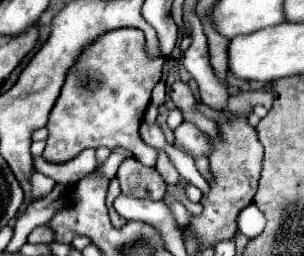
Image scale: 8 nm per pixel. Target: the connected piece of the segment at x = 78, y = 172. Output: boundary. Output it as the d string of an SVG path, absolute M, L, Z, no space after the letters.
M85 149L79 157L67 161L67 163L49 163L43 157L33 157L33 167L35 167L35 171L51 177L55 183L71 187L81 177L89 175L97 167L95 149Z

